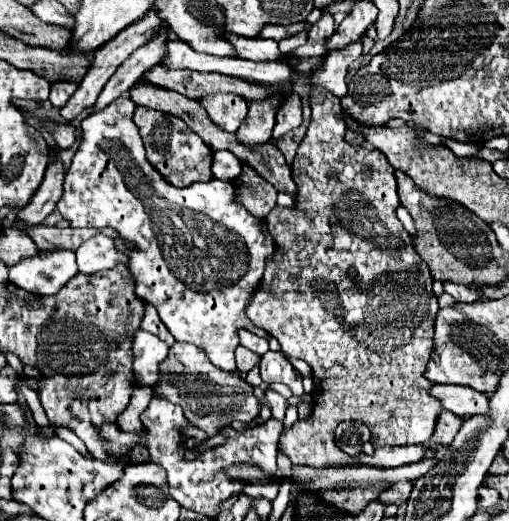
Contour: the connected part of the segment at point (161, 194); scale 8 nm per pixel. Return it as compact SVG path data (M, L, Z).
M119 97L115 99L113 103L109 103L101 113L91 113L89 117L85 117L81 121L81 147L79 151L75 153L73 157L73 163L71 163L71 169L69 169L69 179L67 179L67 187L65 187L65 195L61 197L59 201L59 207L61 207L61 215L65 219L69 219L71 227L113 227L119 237L123 241L129 241L135 245L135 249L129 249L127 247L127 267L129 267L129 273L133 275L135 279L135 293L139 299L143 299L145 303L151 303L157 311L159 311L159 317L161 321L165 323L165 327L171 331L171 335L175 337L175 341L185 341L185 343L193 343L197 345L199 349L203 349L207 353L207 359L219 367L219 369L225 369L225 371L231 371L235 373L237 371L237 365L235 365L235 347L239 345L239 337L237 337L237 329L247 329L255 335L267 335L267 331L255 327L251 323L251 319L247 317L247 307L251 303L251 297L253 293L261 287L261 279L263 279L263 271L265 271L265 263L269 257L275 255L275 243L273 243L273 237L269 235L267 231L267 225L263 219L257 219L253 215L249 215L245 209L241 209L241 205L237 205L233 201L233 187L231 183L227 181L219 181L219 179L211 179L207 183L193 183L189 187L175 187L171 183L165 181L165 177L147 161L145 157L145 149L143 149L143 141L141 141L141 135L139 135L139 129L137 125L133 123L133 111L135 111L135 103L127 97Z

